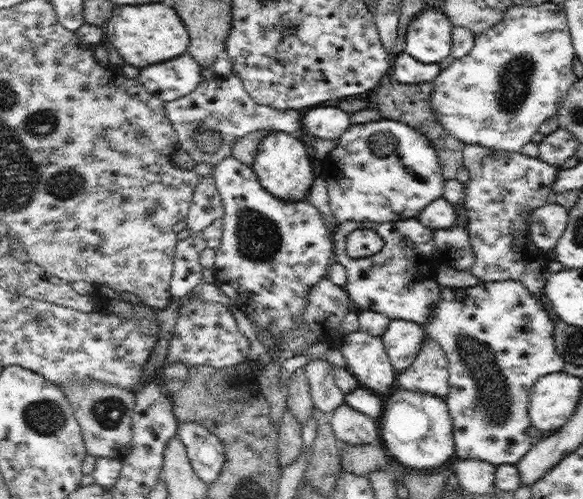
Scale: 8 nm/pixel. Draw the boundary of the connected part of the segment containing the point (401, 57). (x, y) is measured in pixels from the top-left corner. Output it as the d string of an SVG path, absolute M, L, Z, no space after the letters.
M405 51L396 55L393 78L403 84L419 84L432 81L440 72L439 63L423 64Z

